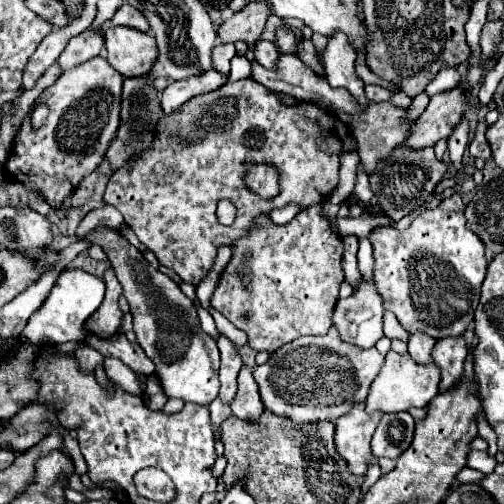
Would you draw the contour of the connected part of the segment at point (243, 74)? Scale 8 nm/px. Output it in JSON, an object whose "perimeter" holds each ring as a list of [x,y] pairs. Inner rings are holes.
{"perimeter":[[[234,56],[231,61],[231,69],[228,74],[228,82],[236,82],[240,78],[248,78],[250,76],[250,64],[245,56]]]}

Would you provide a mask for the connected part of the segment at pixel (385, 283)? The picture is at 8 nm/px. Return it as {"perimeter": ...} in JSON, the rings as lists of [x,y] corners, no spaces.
{"perimeter":[[[462,196],[444,198],[434,210],[418,216],[406,230],[392,226],[374,228],[370,242],[376,258],[374,284],[384,300],[384,308],[394,312],[410,334],[424,332],[434,340],[462,336],[474,320],[488,266],[482,240],[466,226]]]}

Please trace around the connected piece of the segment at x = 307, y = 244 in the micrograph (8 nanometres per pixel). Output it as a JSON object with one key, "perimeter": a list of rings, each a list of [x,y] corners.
{"perimeter":[[[310,206],[298,212],[294,220],[284,226],[274,224],[268,216],[258,218],[248,236],[232,244],[232,250],[234,256],[222,272],[218,288],[212,296],[212,306],[220,314],[224,314],[236,328],[248,334],[248,344],[254,350],[266,350],[272,354],[298,336],[322,336],[328,332],[328,328],[332,326],[330,318],[338,302],[338,288],[344,280],[344,272],[340,268],[342,240],[330,230],[328,220],[322,216],[322,206]]]}

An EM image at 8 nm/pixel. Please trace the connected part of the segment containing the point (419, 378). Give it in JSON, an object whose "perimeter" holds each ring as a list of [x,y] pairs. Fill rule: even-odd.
{"perimeter":[[[390,350],[386,354],[386,362],[378,374],[378,378],[370,386],[370,394],[366,400],[366,412],[374,414],[392,414],[400,410],[410,410],[410,408],[426,408],[428,402],[438,394],[438,384],[440,384],[440,370],[434,364],[422,366],[416,364],[408,354],[398,354]]]}

